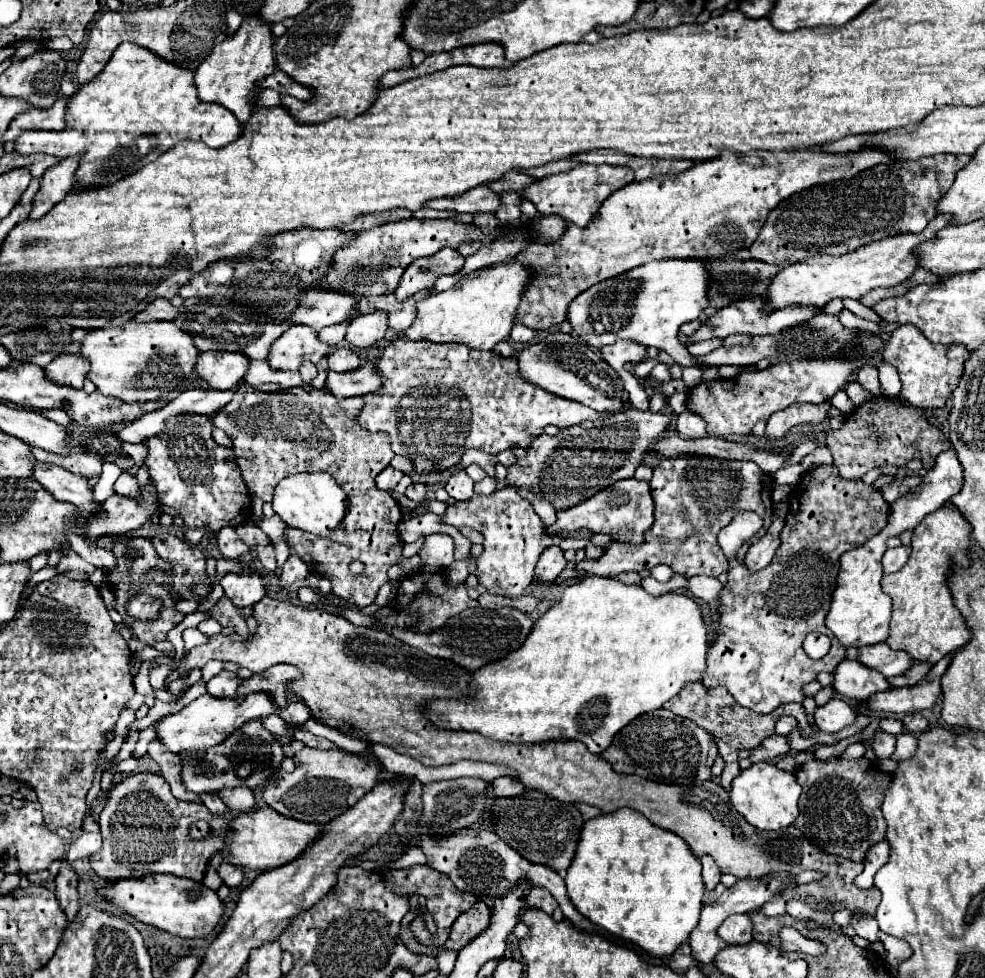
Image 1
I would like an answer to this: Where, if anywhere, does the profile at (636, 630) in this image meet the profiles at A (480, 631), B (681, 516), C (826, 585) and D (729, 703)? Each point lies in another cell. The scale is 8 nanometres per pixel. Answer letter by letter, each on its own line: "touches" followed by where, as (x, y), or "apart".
A: touches (508, 653)
B: touches (595, 574)
C: touches (706, 660)
D: touches (681, 690)

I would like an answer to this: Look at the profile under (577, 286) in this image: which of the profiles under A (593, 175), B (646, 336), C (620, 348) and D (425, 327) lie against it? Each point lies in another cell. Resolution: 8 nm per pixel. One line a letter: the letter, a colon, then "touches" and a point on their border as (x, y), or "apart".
A: touches (600, 207)
B: touches (633, 268)
C: apart
D: touches (526, 287)

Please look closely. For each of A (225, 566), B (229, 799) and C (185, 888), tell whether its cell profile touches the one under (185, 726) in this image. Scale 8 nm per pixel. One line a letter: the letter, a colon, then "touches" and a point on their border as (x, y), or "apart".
A: apart
B: apart
C: apart

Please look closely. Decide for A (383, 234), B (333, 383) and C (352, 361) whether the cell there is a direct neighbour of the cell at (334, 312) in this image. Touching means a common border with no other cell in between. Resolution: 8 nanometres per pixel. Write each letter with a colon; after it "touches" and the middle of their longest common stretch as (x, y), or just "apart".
A: touches (338, 291)
B: apart
C: apart

